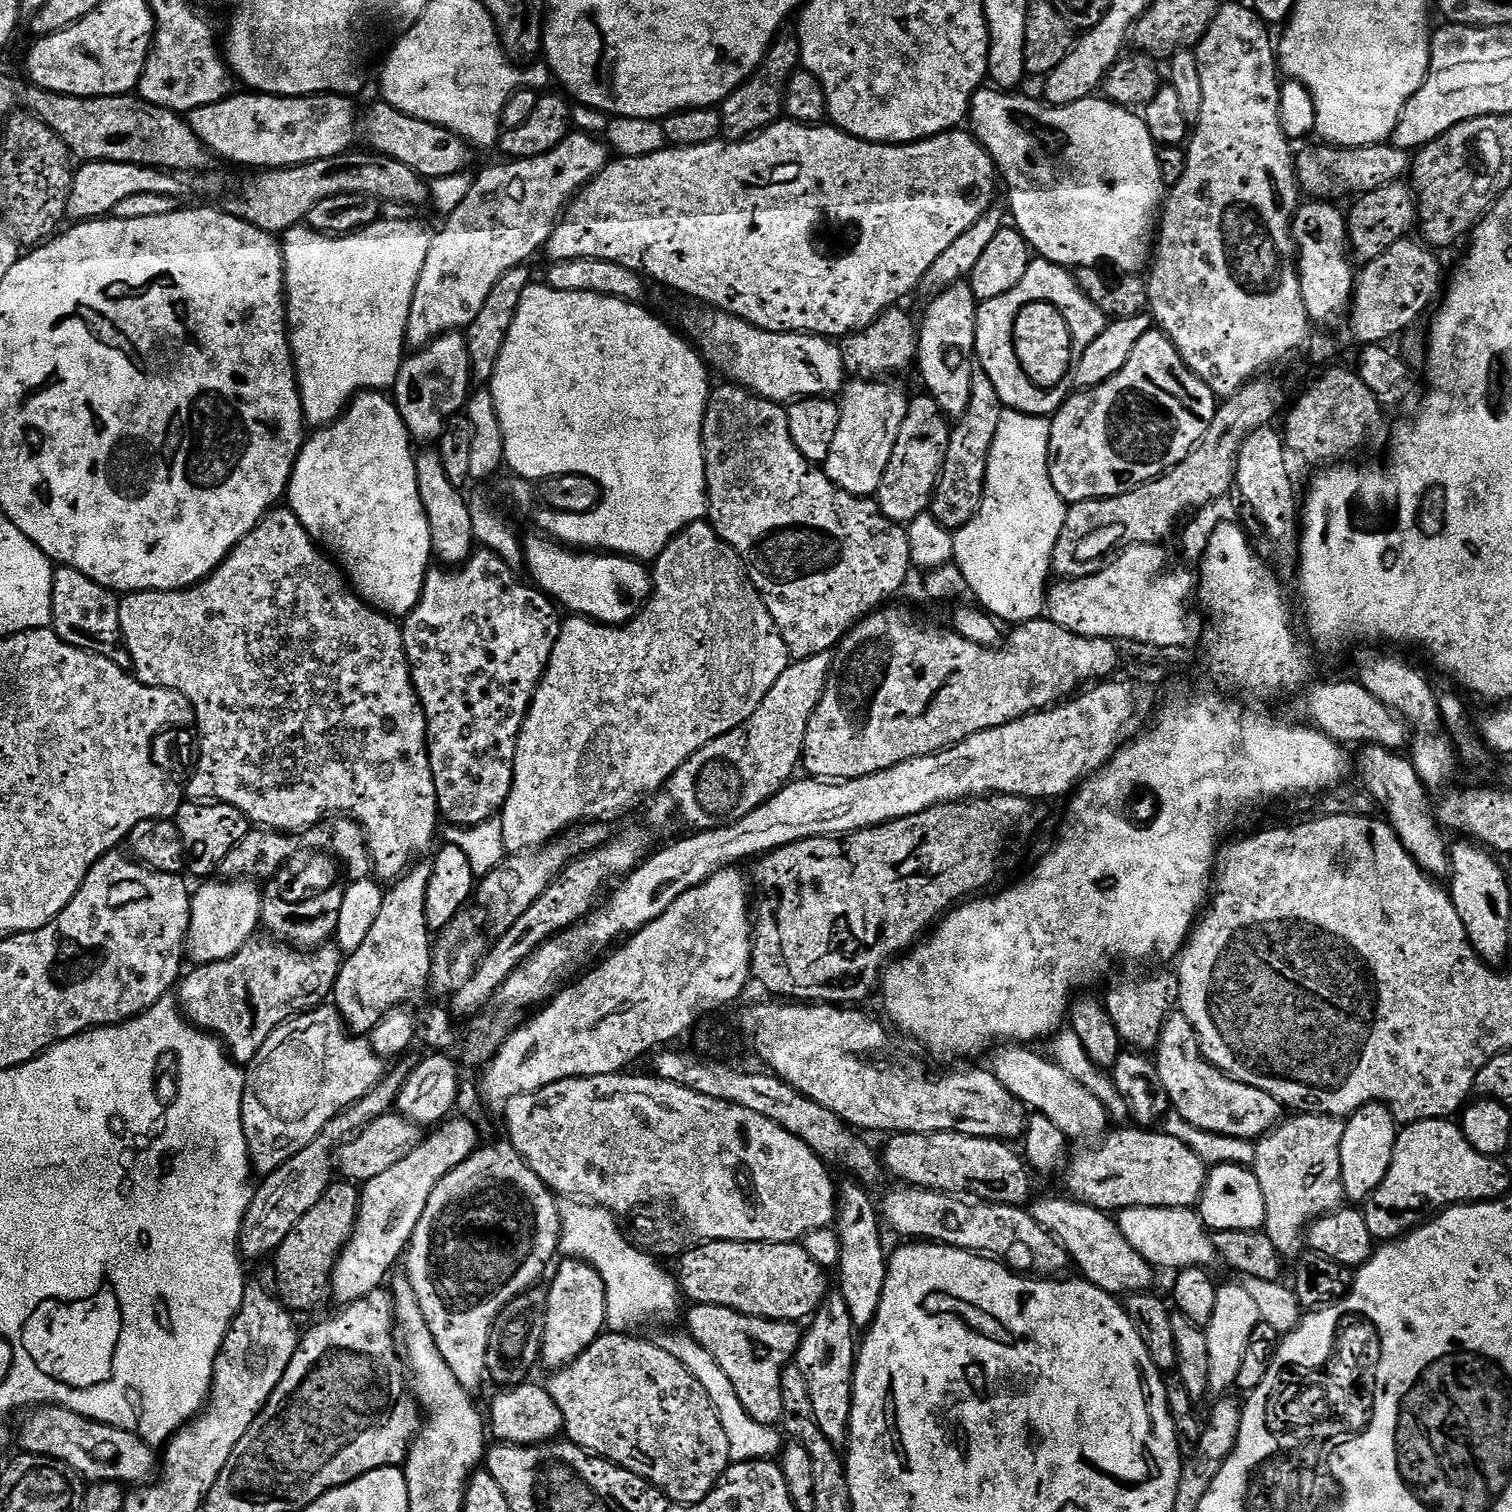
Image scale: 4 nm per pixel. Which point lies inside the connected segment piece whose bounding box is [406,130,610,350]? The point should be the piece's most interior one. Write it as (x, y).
(512, 209)

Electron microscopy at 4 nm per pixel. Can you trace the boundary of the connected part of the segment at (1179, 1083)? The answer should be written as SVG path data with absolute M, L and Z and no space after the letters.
M1179 1010L1164 1021L1160 1043L1154 1049L1154 1061L1175 1115L1198 1130L1255 1141L1281 1123L1282 1106L1275 1098L1232 1079L1201 1056L1194 1030Z

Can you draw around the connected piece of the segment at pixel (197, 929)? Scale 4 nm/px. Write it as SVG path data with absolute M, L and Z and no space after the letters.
M216 878L201 884L204 885L197 892L195 889L192 896L192 920L188 924L186 941L187 959L193 960L191 963L196 966L222 962L238 954L255 937L252 935L256 927L259 929L262 924L262 899L255 883L244 878L232 878L227 882Z

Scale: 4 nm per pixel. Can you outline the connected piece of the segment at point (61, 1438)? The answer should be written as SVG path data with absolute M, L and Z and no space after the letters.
M57 1404L37 1407L32 1414L32 1421L24 1428L27 1451L33 1456L49 1456L70 1466L85 1481L140 1486L149 1479L147 1476L152 1471L157 1471L157 1453L155 1456L147 1442L139 1440L133 1432L79 1416Z

